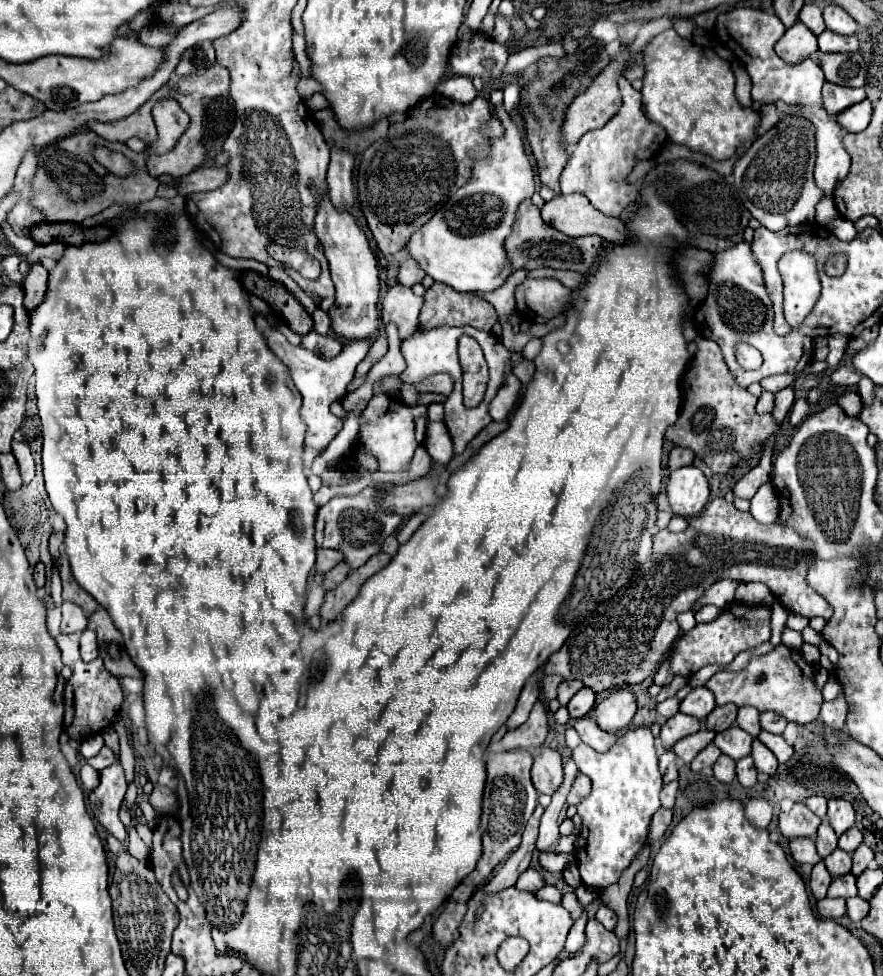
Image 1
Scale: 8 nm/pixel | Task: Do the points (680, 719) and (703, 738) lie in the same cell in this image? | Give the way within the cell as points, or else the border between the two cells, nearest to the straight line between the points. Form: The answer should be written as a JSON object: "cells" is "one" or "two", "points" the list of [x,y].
{"cells":"two","points":[[672,749],[676,742],[679,742],[686,736],[690,736],[690,734],[699,732],[699,730]]}

